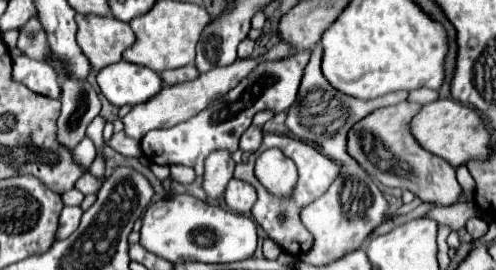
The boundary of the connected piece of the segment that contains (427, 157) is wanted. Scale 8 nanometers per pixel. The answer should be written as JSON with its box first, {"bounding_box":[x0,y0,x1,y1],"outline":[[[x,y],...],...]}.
{"bounding_box":[349,102,461,206],"outline":[[[401,102],[375,110],[349,132],[349,154],[367,170],[369,176],[389,188],[413,192],[423,202],[437,202],[441,206],[455,204],[461,196],[461,186],[455,178],[455,168],[439,156],[423,150],[415,136],[409,132],[409,118],[421,110],[421,104]]]}

